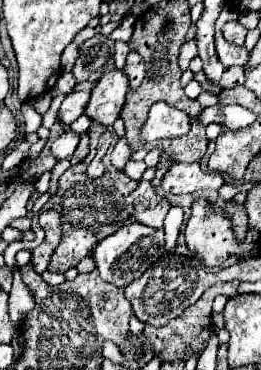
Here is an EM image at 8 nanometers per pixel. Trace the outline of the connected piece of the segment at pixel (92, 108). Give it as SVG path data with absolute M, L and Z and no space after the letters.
M121 69L105 73L91 91L89 103L85 107L85 115L91 117L91 121L113 125L113 121L119 117L119 111L123 107L127 89L129 89L129 81Z

